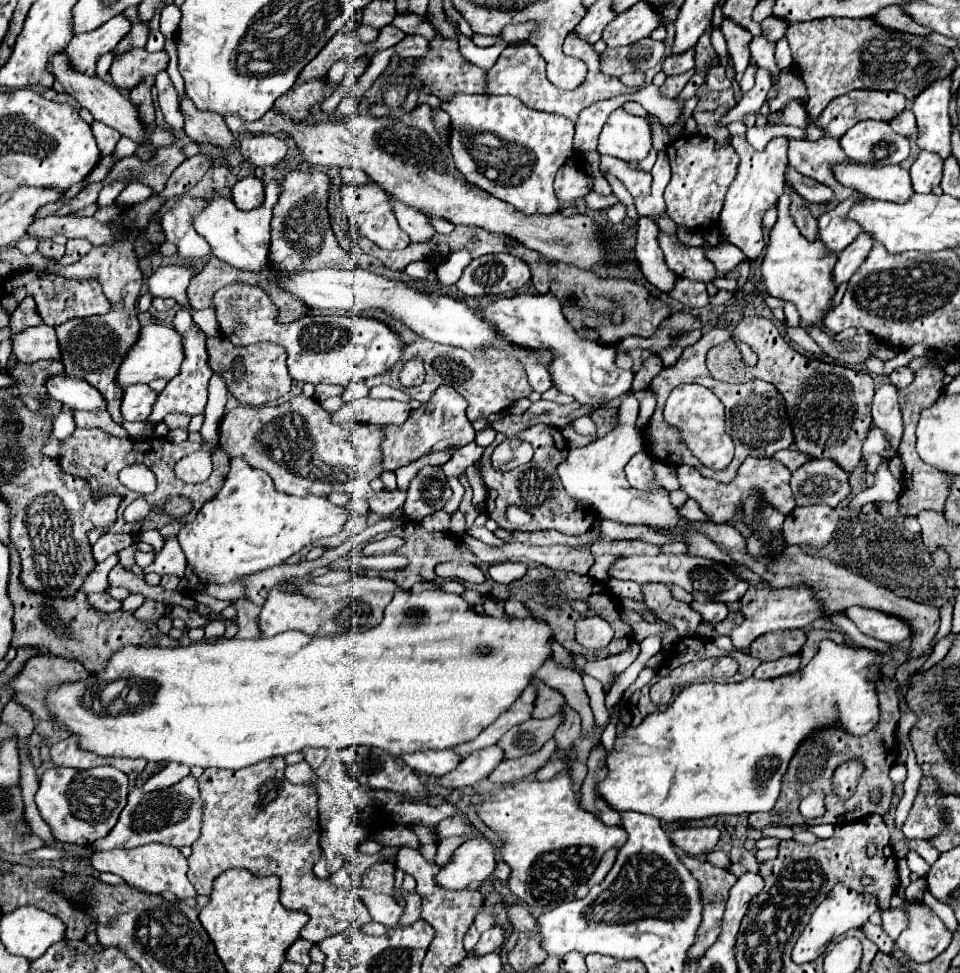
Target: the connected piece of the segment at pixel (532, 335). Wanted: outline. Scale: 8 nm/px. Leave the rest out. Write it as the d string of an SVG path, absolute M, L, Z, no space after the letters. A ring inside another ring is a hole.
M515 294L511 298L499 298L497 302L489 304L481 312L503 338L517 346L527 346L535 350L551 348L553 350L553 362L551 362L551 374L553 382L559 390L565 394L571 394L579 402L591 402L599 406L605 400L617 398L623 392L631 388L633 372L625 372L615 366L615 348L605 344L595 344L589 340L581 340L565 320L561 312L561 304L547 294Z

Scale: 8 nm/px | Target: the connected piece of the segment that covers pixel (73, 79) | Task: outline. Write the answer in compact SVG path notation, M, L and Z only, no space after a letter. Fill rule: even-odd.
M57 50L55 54L51 54L49 64L53 66L53 76L55 76L55 80L65 88L65 92L67 92L69 96L73 96L73 98L81 104L81 108L87 108L87 110L93 114L95 120L99 120L99 122L115 128L119 134L135 140L137 144L139 144L139 142L151 142L155 148L159 148L159 146L171 146L171 144L173 144L175 138L173 138L171 132L167 132L167 130L155 128L151 134L145 134L145 130L143 130L143 126L141 126L141 122L139 122L137 108L131 104L131 100L129 100L127 96L123 96L115 86L103 82L99 76L87 76L87 74L81 74L79 70L75 70L75 68L71 68L71 62L69 62L65 50Z

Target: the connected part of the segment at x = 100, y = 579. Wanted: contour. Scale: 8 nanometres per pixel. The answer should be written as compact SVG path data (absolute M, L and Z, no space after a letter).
M111 554L109 558L105 558L103 562L99 562L95 566L95 570L87 576L87 580L81 586L81 592L101 592L107 588L107 574L119 564L119 556Z

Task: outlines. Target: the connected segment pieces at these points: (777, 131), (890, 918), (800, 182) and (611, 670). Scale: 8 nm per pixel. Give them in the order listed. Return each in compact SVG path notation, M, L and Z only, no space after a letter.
M753 126L747 130L747 142L755 148L755 150L763 150L763 146L775 138L775 136L787 136L787 138L797 138L803 140L805 134L799 128L793 126Z
M887 908L879 910L881 920L883 920L883 930L889 934L891 940L897 940L901 930L907 928L907 908Z
M787 168L785 178L787 178L787 184L793 186L795 192L801 194L811 204L827 204L827 202L835 200L835 194L829 190L829 186L815 182L813 178L803 178L803 174L799 174L797 170Z
M631 644L625 652L617 654L617 656L609 656L605 660L595 660L595 662L585 662L583 668L581 666L573 666L575 670L583 670L585 674L597 678L605 692L611 690L611 686L617 682L617 678L631 666L631 662L637 658L639 654L639 644Z

